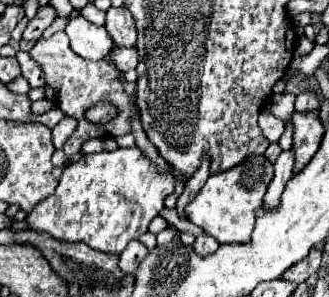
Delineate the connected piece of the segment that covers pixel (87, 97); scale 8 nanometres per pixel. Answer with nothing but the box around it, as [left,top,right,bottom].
[30,31,136,157]

